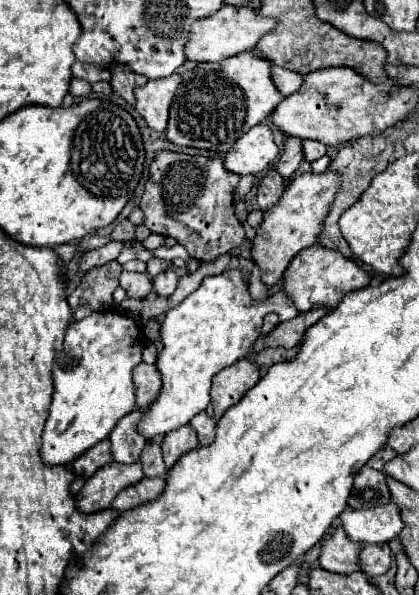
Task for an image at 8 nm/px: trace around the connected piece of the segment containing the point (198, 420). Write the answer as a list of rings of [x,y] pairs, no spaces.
[[[199,412],[197,416],[193,416],[189,426],[197,432],[201,446],[209,446],[213,442],[213,438],[215,438],[215,422],[205,412]]]

